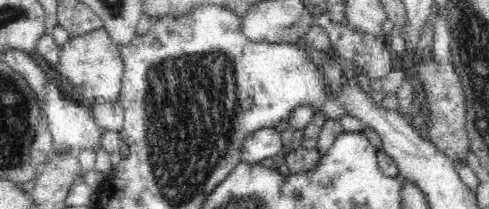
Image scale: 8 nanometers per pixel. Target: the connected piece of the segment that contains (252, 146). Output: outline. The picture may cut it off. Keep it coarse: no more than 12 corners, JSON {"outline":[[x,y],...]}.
{"outline":[[275,127],[252,132],[241,158],[265,164],[283,148]]}

